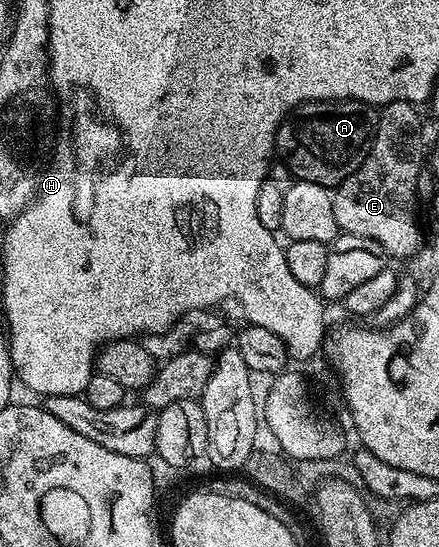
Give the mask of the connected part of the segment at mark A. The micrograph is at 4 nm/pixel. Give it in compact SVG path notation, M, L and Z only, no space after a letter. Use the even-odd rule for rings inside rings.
M307 102L305 106L286 115L278 128L276 154L286 163L295 179L320 184L327 188L336 188L370 155L374 127L376 125L375 107L364 102Z

